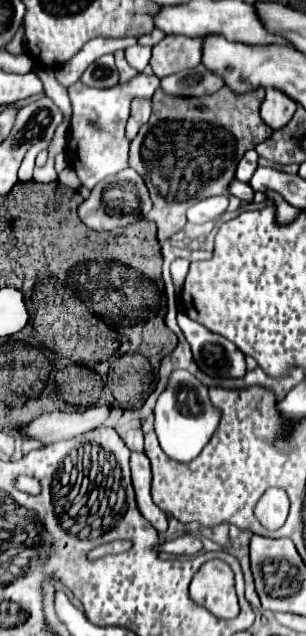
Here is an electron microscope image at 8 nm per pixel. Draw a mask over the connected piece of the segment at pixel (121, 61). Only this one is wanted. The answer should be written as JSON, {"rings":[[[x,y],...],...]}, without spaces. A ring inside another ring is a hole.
{"rings":[[[115,52],[115,62],[117,62],[117,70],[119,70],[119,84],[129,82],[138,73],[135,72],[135,68],[129,68],[123,52]]]}

